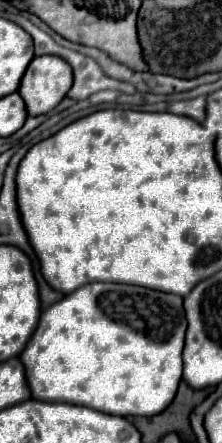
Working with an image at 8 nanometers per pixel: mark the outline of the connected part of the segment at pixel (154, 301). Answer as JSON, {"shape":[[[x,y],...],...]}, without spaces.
{"shape":[[[92,282],[42,312],[40,324],[20,358],[36,400],[72,402],[116,416],[156,416],[176,398],[182,380],[184,334],[182,296],[130,284]]]}

